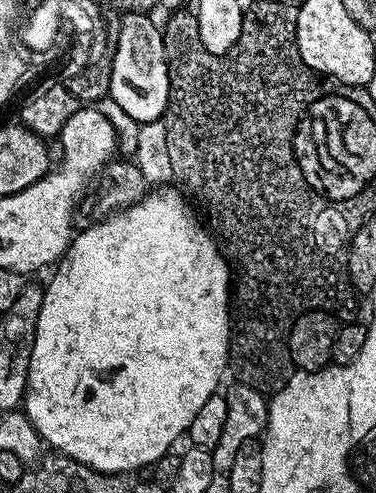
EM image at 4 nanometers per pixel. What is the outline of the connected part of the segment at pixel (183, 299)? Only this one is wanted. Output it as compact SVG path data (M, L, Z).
M158 189L155 193L154 190L147 192L140 203L112 213L103 221L75 232L66 254L57 262L54 271L54 278L45 282L40 315L36 319L24 398L26 418L53 452L76 459L98 473L134 473L145 465L145 469L153 466L161 456L175 448L178 436L181 433L183 436L189 430L200 406L219 392L218 380L221 379L222 372L227 372L232 320L231 262L229 265L225 255L218 250L217 243L204 230L198 229L198 221L190 214L185 199L174 189Z

